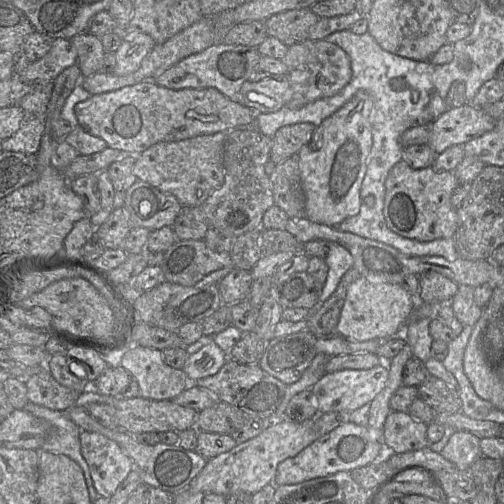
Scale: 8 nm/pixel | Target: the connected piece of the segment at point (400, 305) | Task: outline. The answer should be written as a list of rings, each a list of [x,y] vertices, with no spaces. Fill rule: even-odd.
[[[359,277],[347,288],[336,333],[359,342],[397,337],[416,305],[416,299],[413,298],[400,284],[372,284]]]

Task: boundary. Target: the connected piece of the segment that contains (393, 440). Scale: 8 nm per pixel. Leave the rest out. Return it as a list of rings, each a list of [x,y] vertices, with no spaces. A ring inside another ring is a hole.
[[[391,411],[385,420],[382,430],[385,453],[405,453],[429,447],[427,427],[428,424],[414,419],[407,412]]]

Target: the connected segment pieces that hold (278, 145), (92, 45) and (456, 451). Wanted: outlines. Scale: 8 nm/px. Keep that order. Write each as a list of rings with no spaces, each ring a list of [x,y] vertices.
[[[296,123],[279,128],[271,138],[270,161],[280,164],[298,154],[315,131],[310,123]]]
[[[85,32],[70,40],[72,40],[77,49],[77,64],[83,77],[88,77],[101,71],[105,54],[101,38]]]
[[[456,431],[440,454],[452,462],[458,470],[467,470],[482,456],[480,440],[469,432]]]

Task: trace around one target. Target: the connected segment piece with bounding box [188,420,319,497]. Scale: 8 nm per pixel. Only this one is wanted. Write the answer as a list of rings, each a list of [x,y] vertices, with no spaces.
[[[315,420],[303,423],[273,421],[258,436],[207,460],[206,465],[191,481],[188,489],[193,493],[215,493],[225,497],[235,493],[254,494],[266,485],[273,484],[277,467],[282,461],[296,456],[318,438]]]

